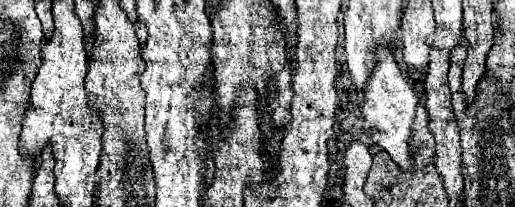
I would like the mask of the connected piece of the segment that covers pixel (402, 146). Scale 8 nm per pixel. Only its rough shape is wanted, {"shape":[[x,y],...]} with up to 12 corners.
{"shape":[[388,48],[366,86],[372,140],[414,168],[418,94]]}

